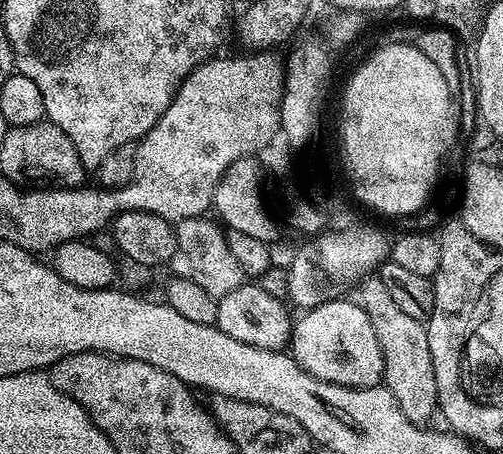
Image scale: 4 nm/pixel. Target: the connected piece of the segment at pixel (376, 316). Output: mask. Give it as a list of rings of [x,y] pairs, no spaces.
[[[378,274],[365,275],[349,293],[349,301],[356,302],[368,316],[374,334],[382,348],[383,383],[398,401],[402,414],[412,424],[424,426],[437,413],[437,385],[434,381],[433,360],[430,357],[427,327],[402,311],[392,299],[386,284]]]

